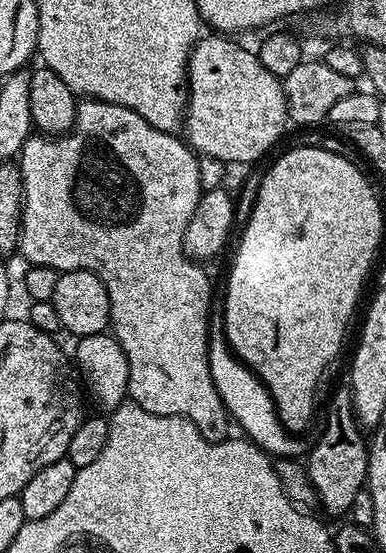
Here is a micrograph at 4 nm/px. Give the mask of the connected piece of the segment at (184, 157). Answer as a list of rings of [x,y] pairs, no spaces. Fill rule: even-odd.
[[[83,99],[75,109],[75,123],[66,135],[48,137],[42,133],[32,134],[17,156],[17,166],[23,178],[23,205],[19,217],[18,254],[23,254],[28,264],[36,267],[51,267],[54,271],[78,269],[92,271],[106,286],[111,302],[111,327],[116,341],[125,349],[125,357],[129,361],[129,385],[127,393],[130,402],[136,403],[150,415],[178,415],[199,430],[203,439],[214,443],[222,443],[228,438],[233,423],[227,414],[227,407],[221,401],[221,393],[217,393],[217,385],[213,385],[213,373],[209,369],[207,356],[207,336],[209,334],[209,316],[213,306],[211,300],[211,279],[207,276],[206,266],[187,256],[183,247],[185,229],[189,229],[189,217],[193,217],[193,209],[197,209],[199,197],[205,188],[199,182],[199,159],[196,152],[178,134],[168,133],[149,125],[141,113],[133,109],[125,109],[125,105],[113,105],[100,99]]]

